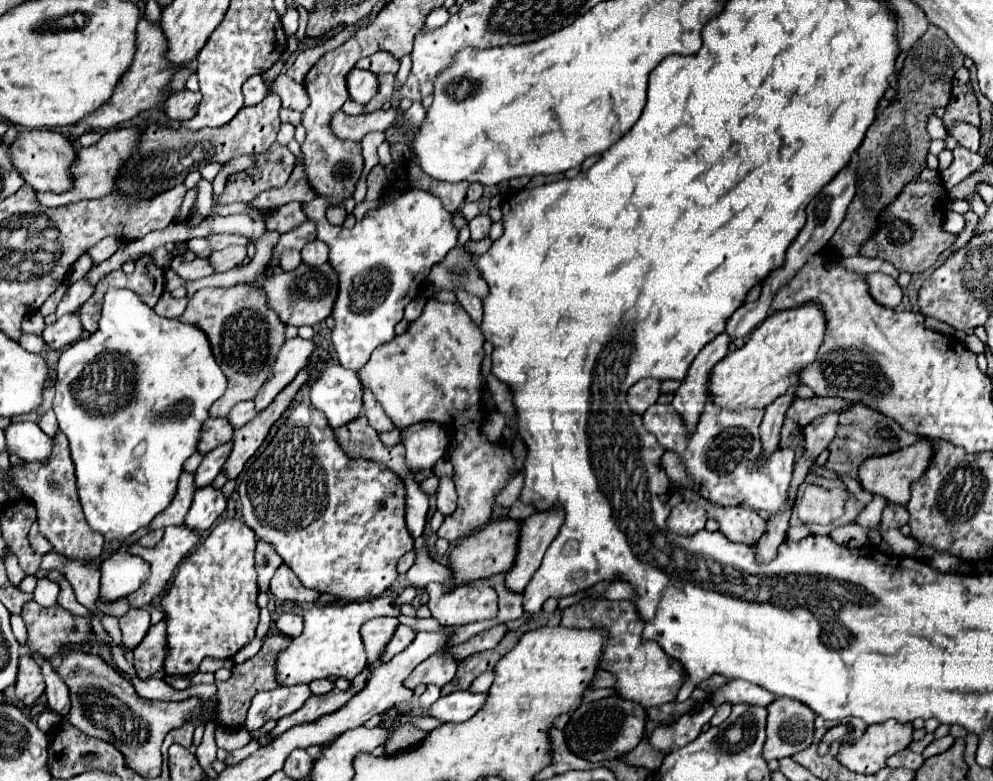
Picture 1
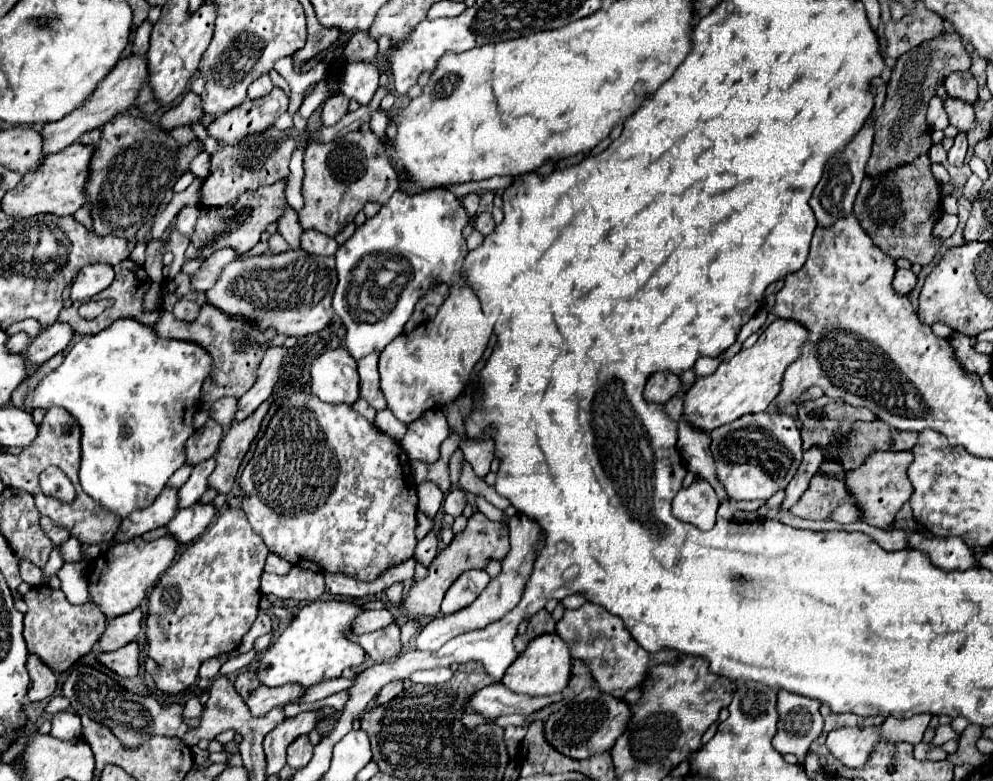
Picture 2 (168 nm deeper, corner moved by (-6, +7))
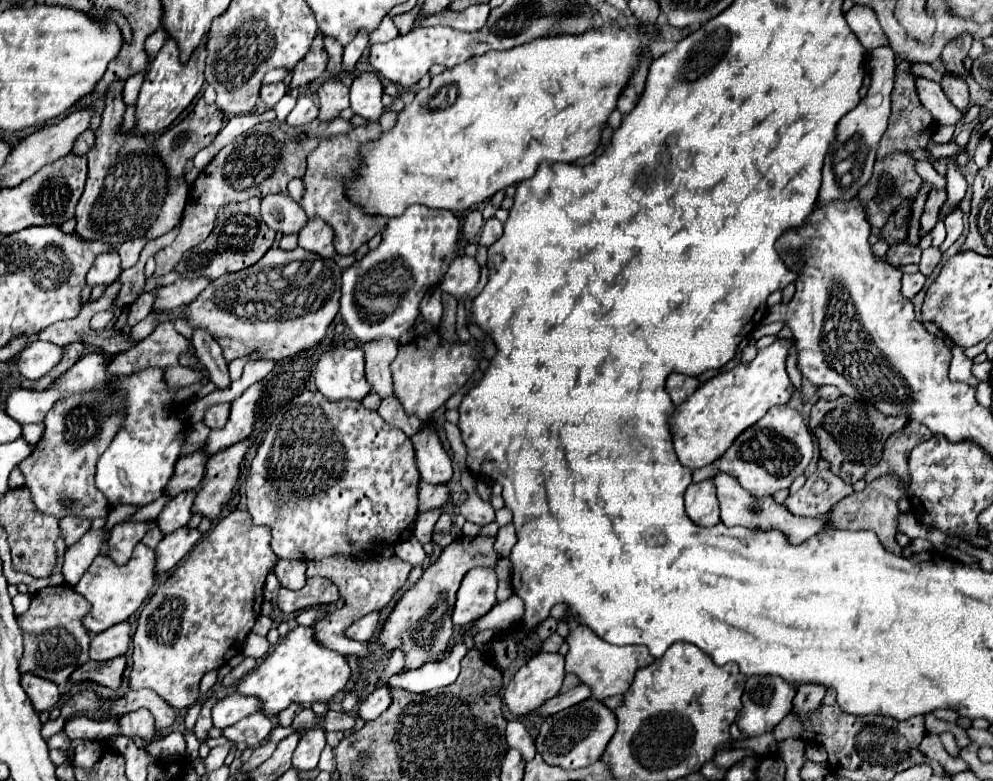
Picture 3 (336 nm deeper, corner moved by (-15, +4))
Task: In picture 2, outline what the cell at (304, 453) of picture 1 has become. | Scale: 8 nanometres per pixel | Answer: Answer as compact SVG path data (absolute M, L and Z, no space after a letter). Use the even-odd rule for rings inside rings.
M295 392L295 396L285 398L283 404L279 406L279 410L275 412L275 416L269 420L269 426L267 426L263 438L257 442L253 458L241 472L239 486L243 492L241 494L243 512L247 514L253 530L263 536L267 548L273 554L285 558L293 566L307 568L313 572L339 572L339 574L347 574L347 576L353 576L363 582L371 582L377 576L381 576L387 568L391 568L393 564L401 564L403 560L409 560L415 552L415 546L417 546L417 540L415 540L417 486L415 486L415 480L409 470L409 458L393 438L389 438L385 432L381 432L367 418L359 416L351 404L327 404L327 402L321 402L317 396L313 396L311 392Z

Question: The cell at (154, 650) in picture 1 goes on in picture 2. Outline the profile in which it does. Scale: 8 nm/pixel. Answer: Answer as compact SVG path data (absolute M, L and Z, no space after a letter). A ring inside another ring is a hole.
M131 642L119 650L99 654L97 660L123 678L135 678L139 672L139 646Z

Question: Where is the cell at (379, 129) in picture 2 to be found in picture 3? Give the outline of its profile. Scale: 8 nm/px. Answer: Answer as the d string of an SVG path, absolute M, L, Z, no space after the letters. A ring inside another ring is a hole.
M366 71L366 73L358 75L350 85L352 111L368 121L378 121L380 115L384 113L384 105L380 101L382 91L384 91L382 81L376 73Z

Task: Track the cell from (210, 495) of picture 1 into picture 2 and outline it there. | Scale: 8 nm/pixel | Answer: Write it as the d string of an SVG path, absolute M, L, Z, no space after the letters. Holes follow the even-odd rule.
M193 504L191 508L179 510L175 514L175 518L169 520L167 534L173 536L177 540L177 544L185 546L205 532L205 528L213 520L213 516L215 516L215 508L211 504L207 504L207 506Z

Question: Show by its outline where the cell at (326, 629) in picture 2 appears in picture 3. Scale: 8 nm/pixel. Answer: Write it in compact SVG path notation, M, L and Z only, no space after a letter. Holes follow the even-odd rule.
M298 625L276 649L238 683L238 693L256 695L264 701L264 713L274 715L286 709L290 703L328 703L338 691L346 687L350 679L348 659L316 641L314 627Z

